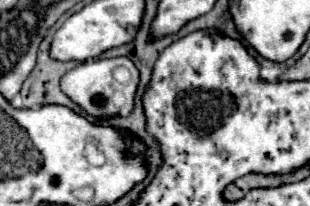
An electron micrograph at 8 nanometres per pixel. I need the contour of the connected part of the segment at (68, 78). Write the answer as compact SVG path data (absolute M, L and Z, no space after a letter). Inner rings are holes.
M126 56L122 58L98 58L86 60L64 74L60 86L64 94L70 96L80 108L84 108L94 118L112 118L112 116L128 116L134 108L136 90L140 84L140 72L134 62Z

